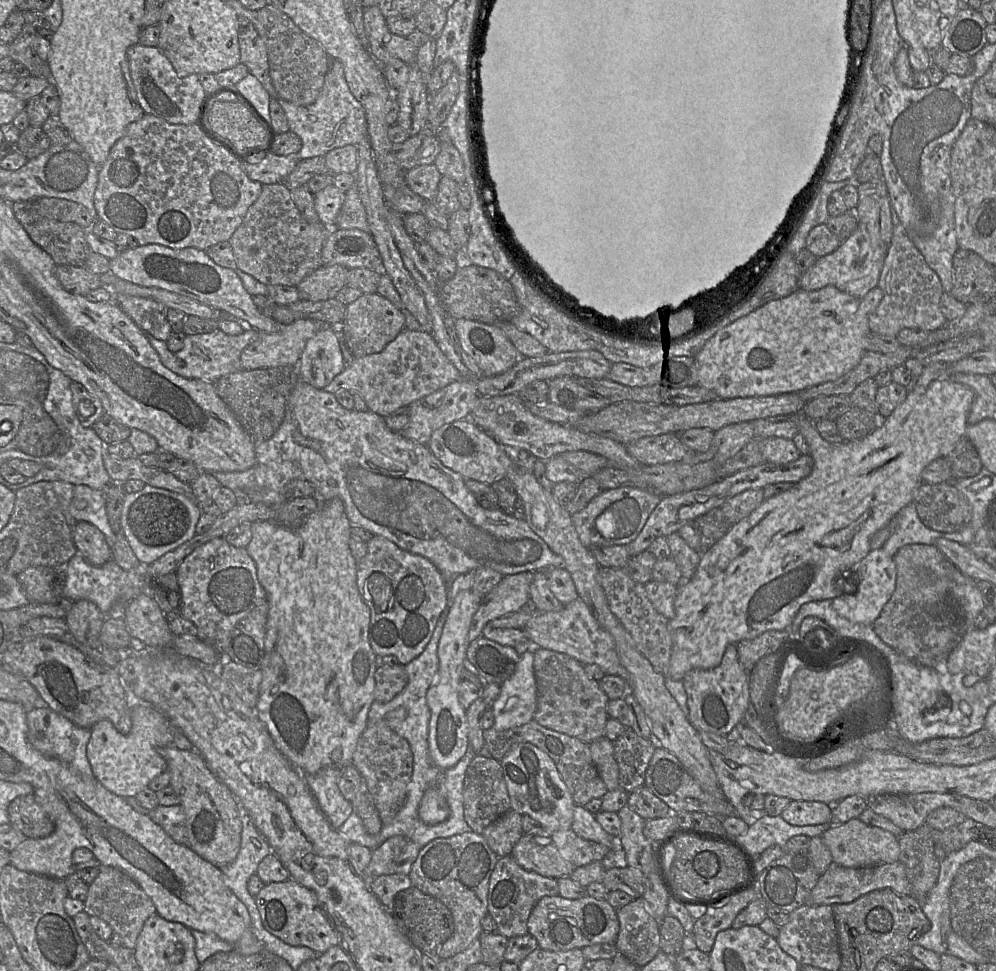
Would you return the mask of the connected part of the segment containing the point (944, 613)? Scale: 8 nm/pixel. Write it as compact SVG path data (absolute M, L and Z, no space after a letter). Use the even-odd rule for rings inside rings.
M907 545L898 550L893 557L896 564L896 586L889 601L883 607L879 617L872 624L875 633L888 646L893 648L897 653L906 657L913 663L923 667L935 667L939 662L946 659L952 650L959 644L962 639L962 618L961 612L957 609L952 599L952 588L955 584L965 584L967 576L961 573L934 545Z

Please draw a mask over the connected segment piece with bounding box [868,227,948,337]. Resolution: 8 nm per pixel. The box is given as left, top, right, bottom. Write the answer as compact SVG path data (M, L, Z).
M896 227L877 287L883 291L884 296L868 318L872 334L896 337L904 328L936 331L948 323L939 308L944 293L939 276L929 267L911 238Z

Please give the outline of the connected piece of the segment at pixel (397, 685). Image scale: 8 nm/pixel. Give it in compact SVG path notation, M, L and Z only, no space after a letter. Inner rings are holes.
M405 665L378 667L374 674L375 701L387 703L397 696L407 685Z

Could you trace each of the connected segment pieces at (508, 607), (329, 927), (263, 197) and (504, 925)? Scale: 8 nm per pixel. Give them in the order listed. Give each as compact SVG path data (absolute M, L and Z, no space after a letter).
M527 571L503 577L482 599L478 611L474 614L468 632L469 643L482 636L482 630L488 622L530 605L529 592L534 575L535 572Z
M292 878L284 882L265 884L255 896L264 928L291 946L305 946L318 955L330 947L340 945L340 936L331 917L320 905L317 896Z
M285 183L265 184L228 241L242 271L266 286L297 287L306 276L323 266L322 248L331 229L321 222L306 222Z
M510 855L500 857L490 877L488 914L496 922L499 934L508 939L523 936L528 933L527 922L538 901L546 896L558 895L557 879L525 870Z

